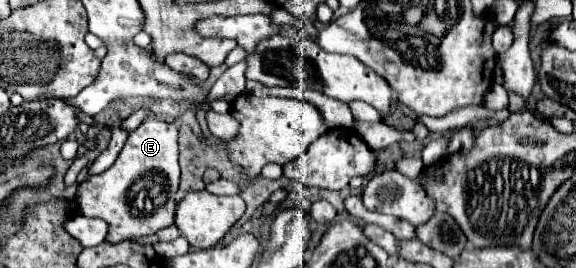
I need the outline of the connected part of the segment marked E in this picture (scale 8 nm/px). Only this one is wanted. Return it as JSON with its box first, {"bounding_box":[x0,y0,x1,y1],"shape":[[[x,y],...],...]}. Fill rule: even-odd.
{"bounding_box":[76,110,201,241],"shape":[[[192,110],[185,112],[179,119],[173,123],[166,121],[158,121],[158,119],[146,119],[138,129],[134,129],[126,141],[126,145],[122,147],[122,151],[118,153],[114,165],[98,175],[88,175],[82,183],[78,183],[76,189],[76,203],[82,215],[86,217],[100,217],[110,225],[108,237],[106,241],[126,241],[132,237],[144,237],[144,235],[152,235],[158,229],[164,229],[168,225],[174,223],[174,197],[180,185],[180,165],[178,165],[178,127],[182,124],[191,126],[194,133],[201,132],[201,128],[195,118]],[[136,183],[144,183],[144,191],[142,195],[136,195],[136,201],[132,203],[130,197],[130,189]]]}

